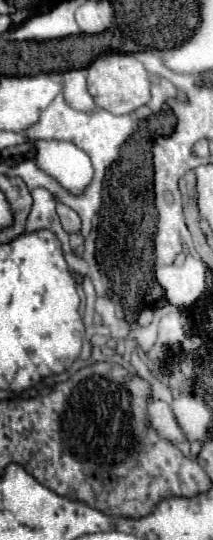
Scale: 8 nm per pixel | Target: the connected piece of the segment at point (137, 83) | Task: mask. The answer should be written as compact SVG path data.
M104 51L88 65L88 91L100 109L106 109L114 115L132 113L150 101L150 77L134 55Z

